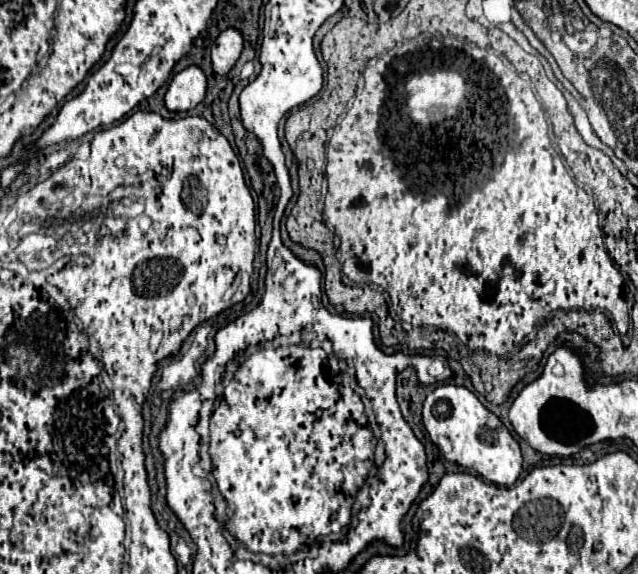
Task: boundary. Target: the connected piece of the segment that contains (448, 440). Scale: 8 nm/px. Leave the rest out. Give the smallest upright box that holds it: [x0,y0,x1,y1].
[423,385,521,485]

